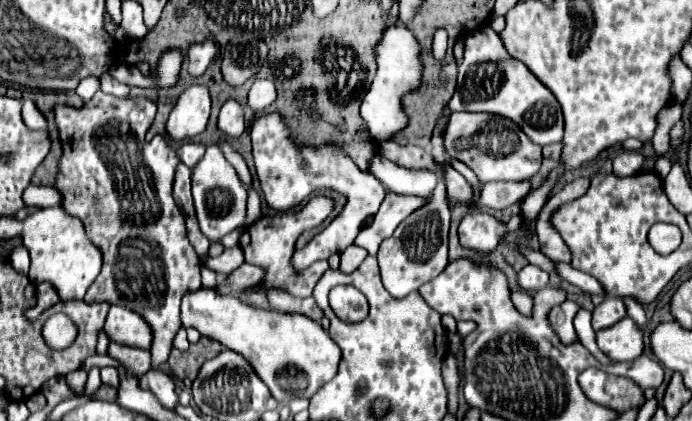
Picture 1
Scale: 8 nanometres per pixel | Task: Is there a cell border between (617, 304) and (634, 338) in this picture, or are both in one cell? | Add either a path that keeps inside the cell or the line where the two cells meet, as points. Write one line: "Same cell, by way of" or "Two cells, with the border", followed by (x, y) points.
Two cells, with the border (596, 332), (607, 330), (608, 327), (612, 327), (612, 325), (619, 323), (622, 319), (625, 319), (627, 316)

